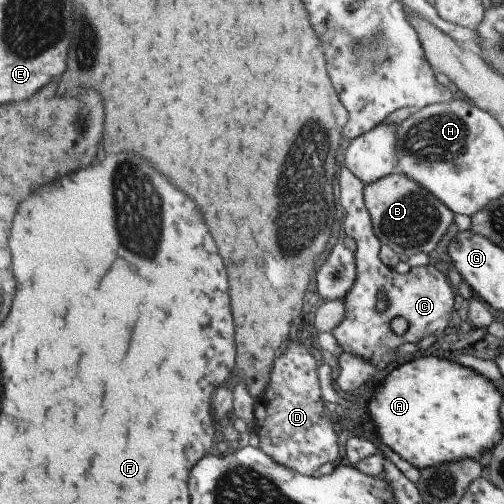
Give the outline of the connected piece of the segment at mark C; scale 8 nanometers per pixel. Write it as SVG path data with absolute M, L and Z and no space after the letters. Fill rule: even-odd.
M342 166L340 178L340 202L344 206L344 228L347 236L356 242L355 263L357 275L351 291L344 297L347 315L332 334L343 348L343 352L371 360L379 370L384 369L396 359L393 354L405 342L418 343L423 338L439 336L451 330L454 322L454 297L453 286L447 279L442 266L431 262L421 267L412 267L405 274L387 267L379 257L381 242L376 238L371 223L371 216L364 202L363 188L365 184L353 172ZM380 290L385 294L386 308L378 311L378 294ZM397 316L406 318L409 324L408 331L403 336L397 336L390 329L390 321Z

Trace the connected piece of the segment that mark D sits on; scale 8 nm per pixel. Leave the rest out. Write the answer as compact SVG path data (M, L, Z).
M300 339L290 341L275 362L274 375L264 397L256 403L254 430L261 439L260 446L283 465L304 475L311 475L324 462L338 458L338 434L334 420L322 400L322 390L316 374L312 350Z

